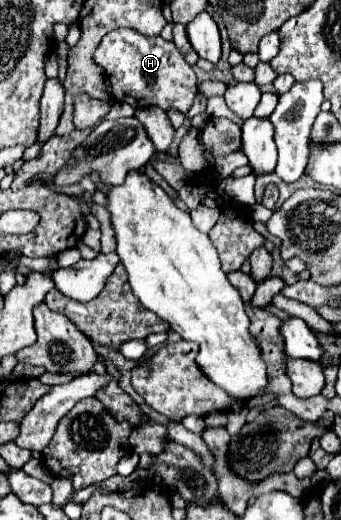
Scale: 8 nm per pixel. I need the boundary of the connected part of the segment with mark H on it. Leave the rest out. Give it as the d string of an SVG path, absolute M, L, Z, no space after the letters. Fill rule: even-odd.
M117 28L117 30L105 34L105 38L101 40L93 58L109 76L111 94L117 102L123 102L123 96L131 96L137 100L137 104L157 104L163 110L175 108L183 114L189 112L193 98L197 94L197 76L195 76L193 68L181 56L181 52L175 48L173 42L167 42L161 36L143 36L139 30L133 30L133 28Z

